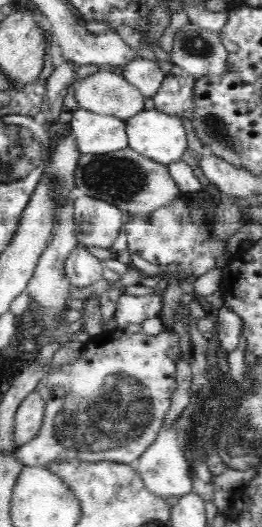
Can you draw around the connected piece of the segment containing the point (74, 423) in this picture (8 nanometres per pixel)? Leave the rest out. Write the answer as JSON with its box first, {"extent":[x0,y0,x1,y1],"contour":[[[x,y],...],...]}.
{"extent":[17,330,205,467],"contour":[[[113,330],[113,331],[101,331],[96,336],[91,336],[90,340],[84,344],[84,351],[82,355],[78,357],[76,363],[68,365],[68,367],[62,367],[54,373],[48,373],[43,377],[43,380],[38,383],[36,391],[42,396],[45,401],[45,412],[42,420],[42,425],[36,434],[34,439],[24,443],[17,448],[17,459],[22,461],[22,466],[42,466],[48,467],[52,462],[66,462],[71,460],[80,460],[84,462],[96,462],[96,461],[112,461],[129,464],[133,460],[138,460],[149,448],[151,443],[156,439],[158,432],[161,431],[165,422],[166,412],[169,410],[171,404],[172,395],[174,391],[178,389],[177,385],[177,365],[168,358],[166,355],[167,350],[171,347],[178,346],[180,337],[190,337],[195,339],[196,337],[205,336],[204,332],[192,332],[192,331],[178,331],[178,332],[160,332],[160,334],[148,335],[148,333],[142,331],[138,333],[131,333],[126,330]]]}

